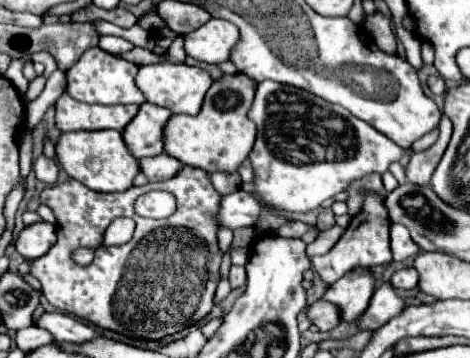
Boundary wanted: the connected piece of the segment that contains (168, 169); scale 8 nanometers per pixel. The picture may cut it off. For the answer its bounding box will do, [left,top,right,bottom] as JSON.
[139,152,183,182]

